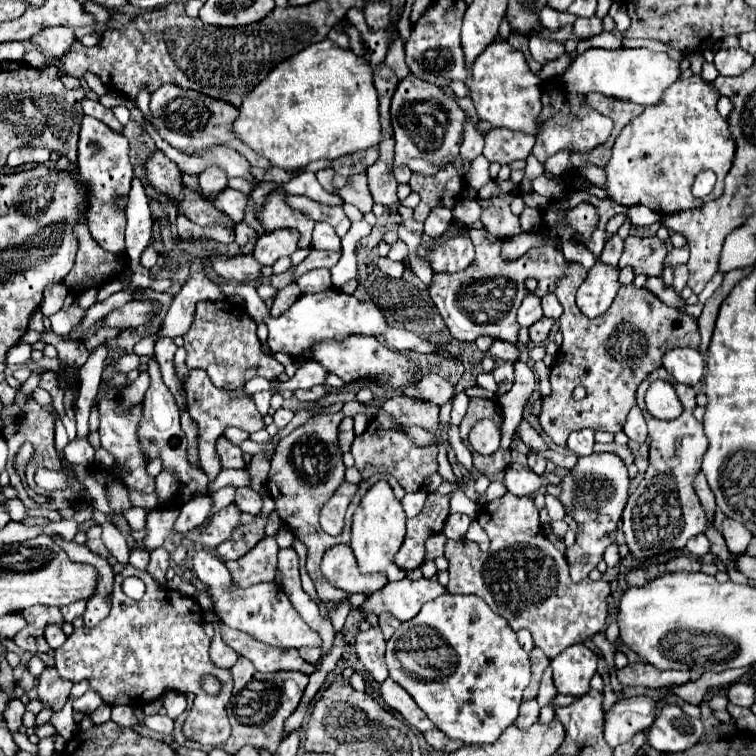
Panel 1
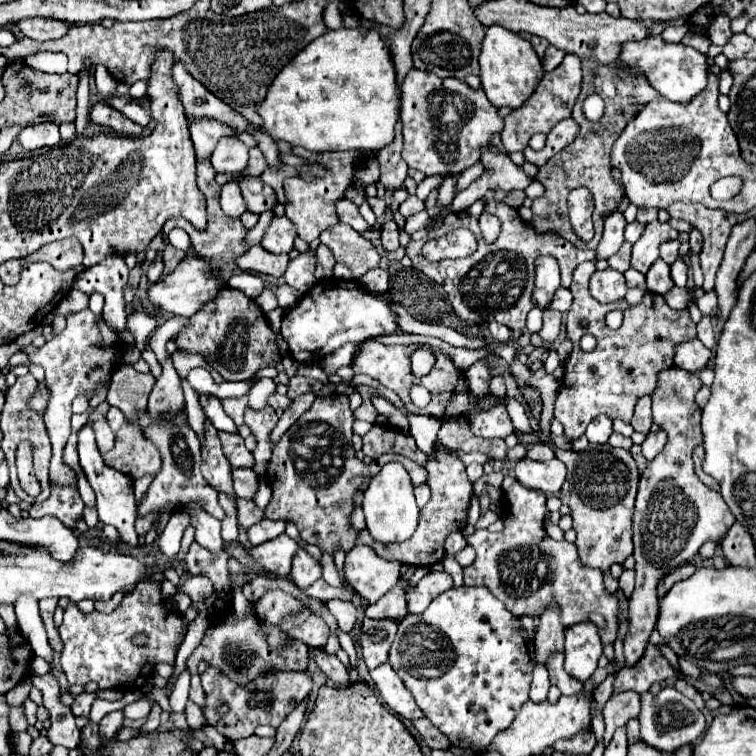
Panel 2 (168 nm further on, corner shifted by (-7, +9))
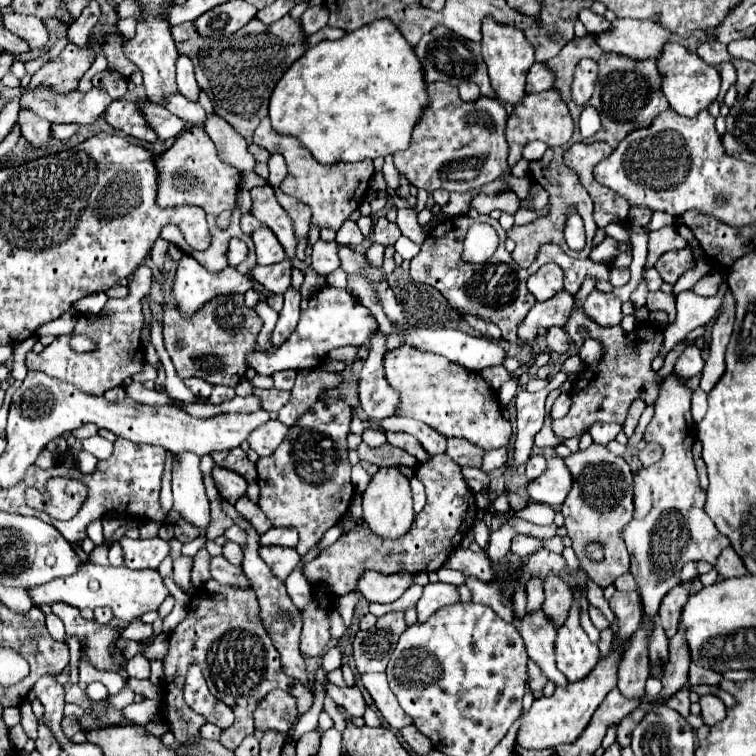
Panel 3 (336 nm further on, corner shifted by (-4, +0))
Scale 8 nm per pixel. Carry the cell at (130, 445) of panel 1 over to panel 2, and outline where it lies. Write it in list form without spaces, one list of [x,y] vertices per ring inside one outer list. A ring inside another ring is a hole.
[[[111,407],[109,413],[107,413],[107,423],[111,425],[113,433],[117,433],[117,431],[127,423],[127,419],[125,419],[125,415],[123,415],[117,407]]]

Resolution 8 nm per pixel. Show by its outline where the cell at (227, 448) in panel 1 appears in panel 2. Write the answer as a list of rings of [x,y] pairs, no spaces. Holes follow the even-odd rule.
[[[219,431],[219,439],[223,445],[223,453],[229,459],[231,467],[253,467],[253,463],[255,463],[253,453],[247,451],[241,435],[231,435],[225,431]]]

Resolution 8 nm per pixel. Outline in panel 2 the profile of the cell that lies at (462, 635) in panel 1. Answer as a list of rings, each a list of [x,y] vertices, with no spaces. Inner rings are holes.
[[[451,587],[431,601],[419,615],[407,615],[399,623],[399,631],[389,651],[389,663],[413,693],[425,717],[445,733],[457,747],[487,747],[491,739],[507,729],[521,705],[529,699],[529,685],[535,667],[533,641],[521,627],[517,617],[507,613],[489,589],[483,587]]]

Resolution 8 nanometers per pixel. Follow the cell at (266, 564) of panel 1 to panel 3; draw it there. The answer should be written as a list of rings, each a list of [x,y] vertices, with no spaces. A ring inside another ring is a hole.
[[[260,546],[260,556],[266,560],[266,564],[280,580],[286,580],[286,576],[300,562],[298,552],[294,548],[284,548],[284,546]]]

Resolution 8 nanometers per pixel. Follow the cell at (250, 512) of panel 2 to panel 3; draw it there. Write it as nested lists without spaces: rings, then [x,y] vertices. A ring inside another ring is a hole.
[[[248,496],[240,498],[240,500],[234,504],[234,508],[256,528],[258,534],[264,534],[266,530],[272,528],[272,522],[268,522],[268,518],[266,518],[266,514],[260,510],[260,506],[254,504]]]

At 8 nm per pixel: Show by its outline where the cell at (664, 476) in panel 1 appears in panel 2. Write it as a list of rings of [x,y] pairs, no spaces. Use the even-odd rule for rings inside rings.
[[[679,367],[663,369],[655,387],[653,399],[653,421],[667,433],[667,443],[663,451],[649,461],[647,469],[641,473],[635,513],[633,513],[633,543],[635,543],[635,591],[629,599],[629,633],[625,637],[625,661],[635,665],[645,647],[651,631],[655,629],[659,613],[657,583],[677,565],[693,559],[699,547],[707,541],[719,541],[729,527],[735,523],[731,509],[717,491],[705,487],[693,471],[691,453],[697,445],[703,445],[701,431],[701,409],[695,403],[695,393],[701,389],[701,379]]]

